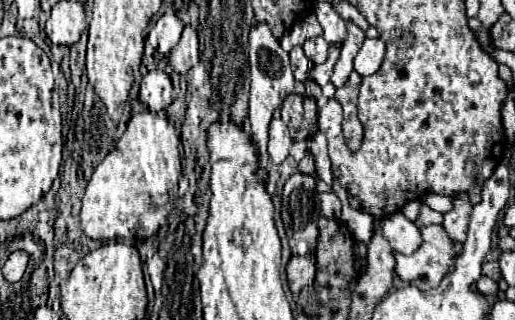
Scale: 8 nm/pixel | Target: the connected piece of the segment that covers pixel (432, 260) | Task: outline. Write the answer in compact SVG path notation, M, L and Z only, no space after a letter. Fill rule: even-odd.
M425 226L421 228L421 236L423 242L411 256L393 252L397 260L395 272L403 282L429 290L453 272L455 250L443 226Z

